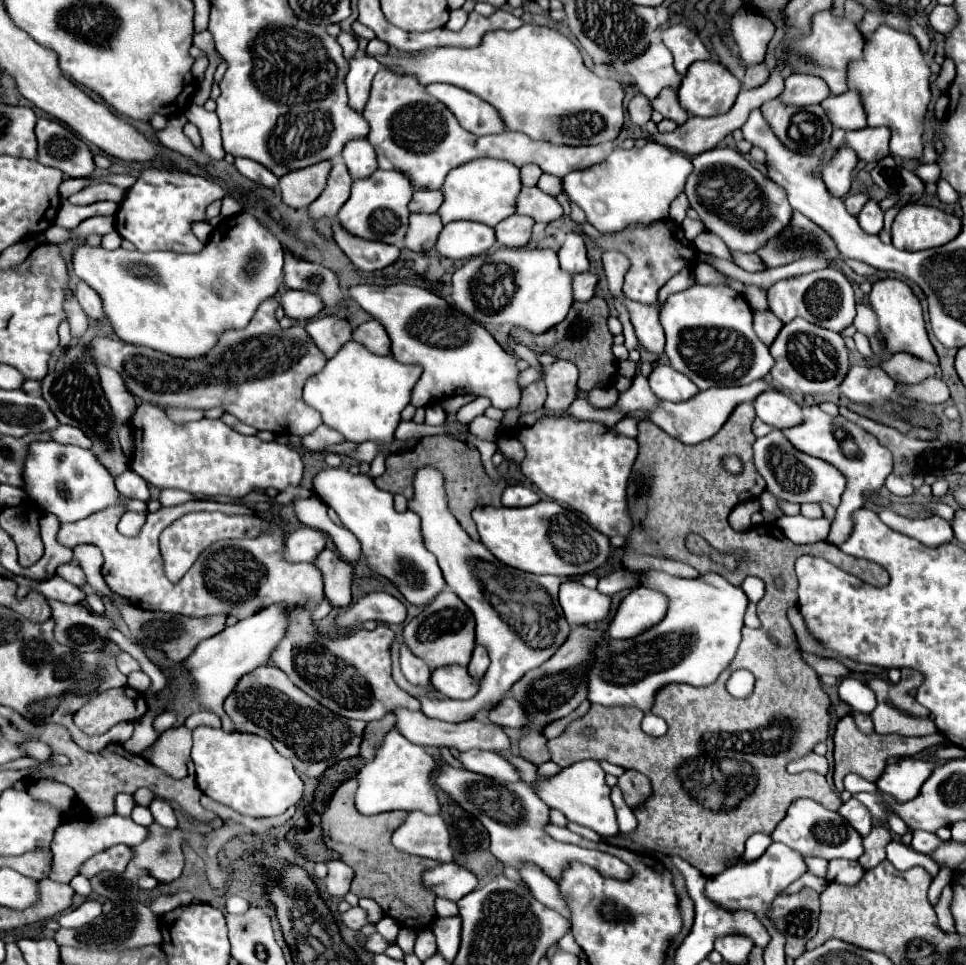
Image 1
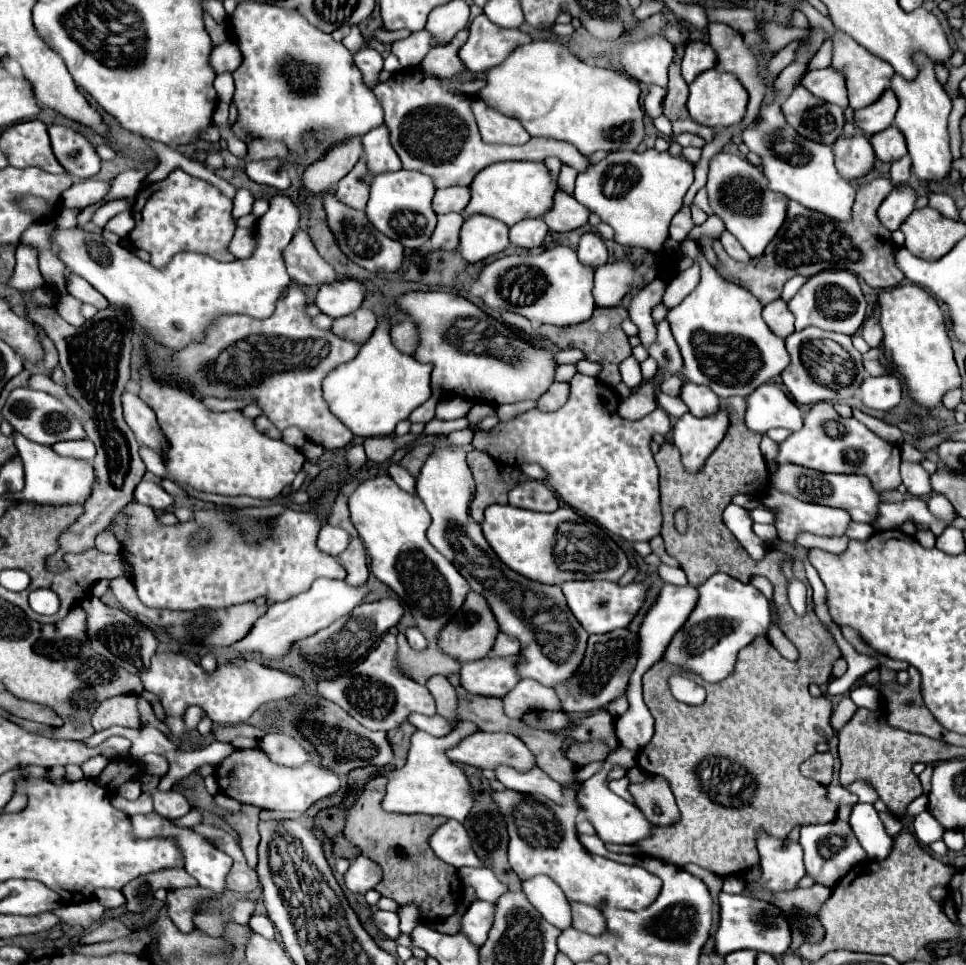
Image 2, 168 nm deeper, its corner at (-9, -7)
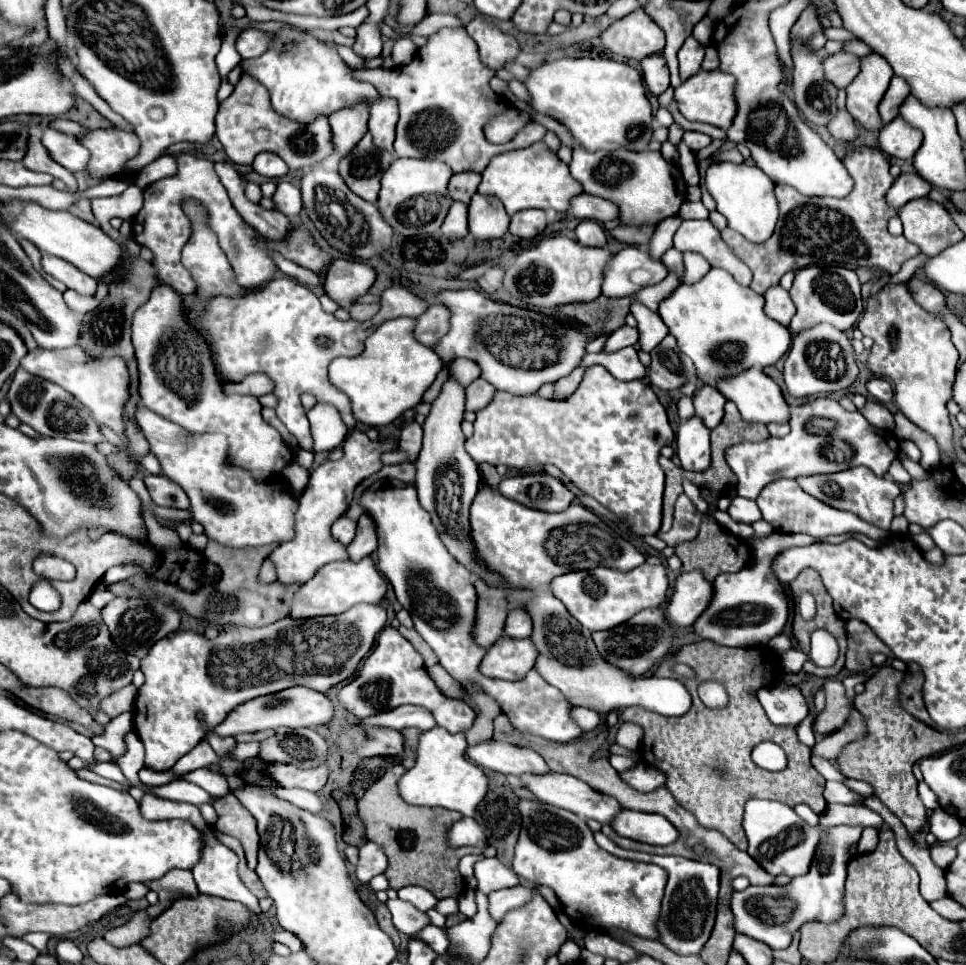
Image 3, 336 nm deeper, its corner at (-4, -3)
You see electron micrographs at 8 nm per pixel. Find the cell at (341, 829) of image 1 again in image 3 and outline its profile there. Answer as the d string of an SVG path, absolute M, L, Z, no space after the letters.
M401 764L391 766L371 788L367 788L363 798L359 798L357 816L365 826L365 834L387 854L389 866L385 870L385 876L393 890L401 890L411 884L433 892L439 900L457 898L465 890L465 882L457 870L457 862L465 854L481 854L481 850L449 850L449 846L445 846L445 830L451 826L453 820L461 818L461 814L445 808L409 806L397 794L397 778L401 778L401 774L405 774L405 768Z

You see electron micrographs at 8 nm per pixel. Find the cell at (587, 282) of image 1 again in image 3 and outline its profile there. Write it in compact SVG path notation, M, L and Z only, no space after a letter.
M627 246L613 254L603 270L601 294L607 298L621 298L637 294L645 286L623 286L623 284L659 284L667 276L663 262L651 260L645 246Z

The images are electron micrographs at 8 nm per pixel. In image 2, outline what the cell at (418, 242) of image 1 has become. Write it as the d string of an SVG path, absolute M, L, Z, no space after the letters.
M450 212L438 216L438 226L430 238L432 250L456 250L460 242L460 228L462 228L462 214Z

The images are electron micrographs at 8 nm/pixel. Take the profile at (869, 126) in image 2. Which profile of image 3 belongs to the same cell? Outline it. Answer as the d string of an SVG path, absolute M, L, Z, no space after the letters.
M893 76L891 78L891 84L879 104L879 116L881 116L881 122L883 124L889 124L895 116L897 116L897 110L901 106L901 102L909 96L909 86L903 78L897 78Z

